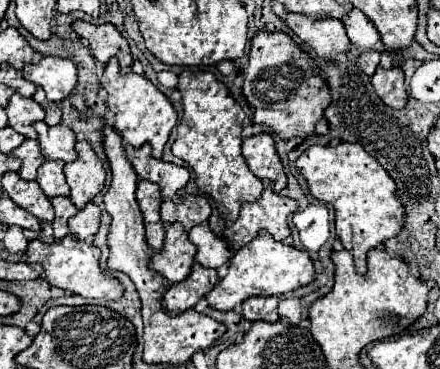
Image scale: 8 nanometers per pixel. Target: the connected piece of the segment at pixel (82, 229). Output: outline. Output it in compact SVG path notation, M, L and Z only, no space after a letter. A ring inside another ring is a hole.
M87 203L85 209L81 209L77 215L69 219L69 229L79 239L89 241L99 231L99 223L101 223L101 209L93 203Z

